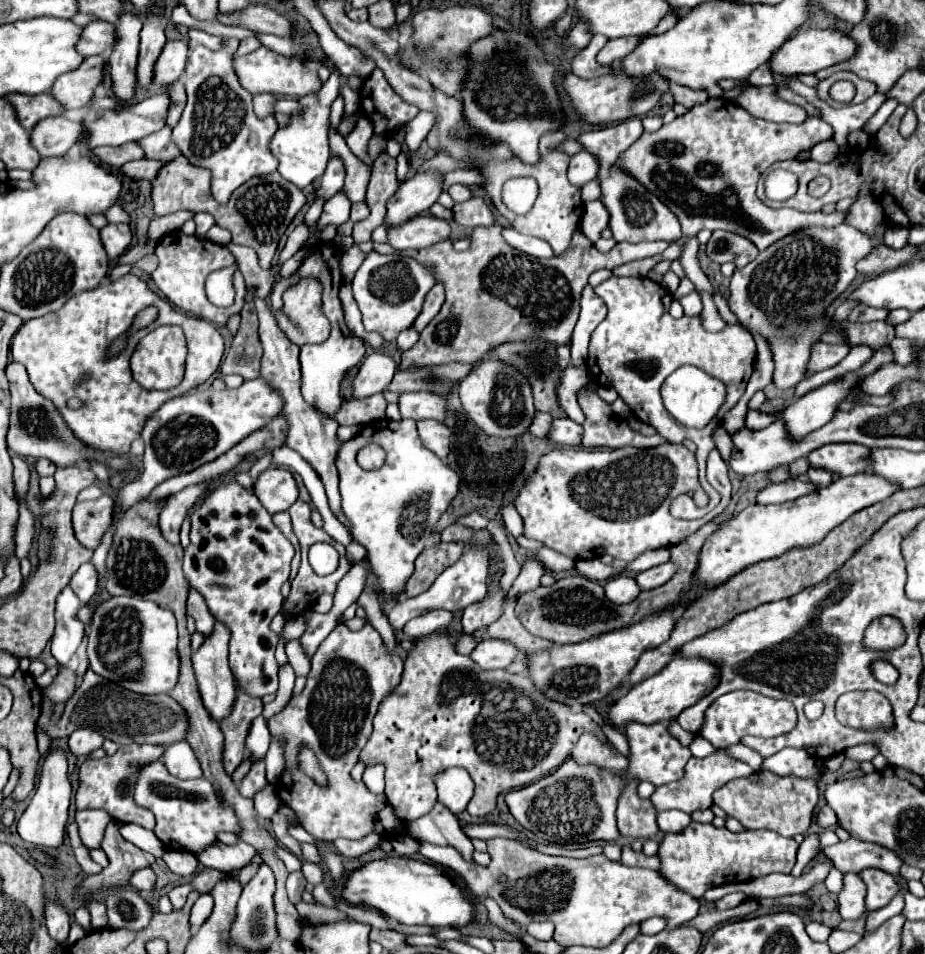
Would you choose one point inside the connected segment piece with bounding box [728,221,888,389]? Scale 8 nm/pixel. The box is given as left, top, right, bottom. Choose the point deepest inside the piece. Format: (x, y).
(784, 292)

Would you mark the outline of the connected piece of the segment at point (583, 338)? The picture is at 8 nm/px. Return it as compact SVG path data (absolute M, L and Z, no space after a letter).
M586 285L580 299L580 319L572 333L572 363L584 365L588 355L588 341L592 331L598 327L598 323L606 317L606 305L600 301L600 297L594 293L592 285Z

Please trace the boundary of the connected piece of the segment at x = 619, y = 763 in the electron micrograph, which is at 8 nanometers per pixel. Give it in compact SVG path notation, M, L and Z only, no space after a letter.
M584 733L578 739L576 747L572 749L572 757L576 757L580 763L594 763L612 771L624 769L628 765L628 759L622 753L618 753L610 743L600 741L594 733Z

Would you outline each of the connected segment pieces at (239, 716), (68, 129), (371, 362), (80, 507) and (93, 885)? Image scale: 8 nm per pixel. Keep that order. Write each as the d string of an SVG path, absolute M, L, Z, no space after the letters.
M238 693L236 705L220 723L220 729L226 737L224 745L224 769L232 773L244 759L244 735L248 735L248 727L252 725L252 719L256 719L264 709L262 699L250 697L246 693Z
M62 115L40 121L32 129L32 145L42 157L60 157L78 143L82 133L82 123L68 121Z
M374 351L362 361L362 367L354 379L354 399L364 399L386 391L394 373L396 361L382 351Z
M102 495L100 499L74 505L72 525L80 545L90 549L96 549L100 545L104 533L110 529L112 523L112 505L114 503L110 495Z
M110 821L106 831L104 831L104 839L101 842L101 848L106 853L108 859L110 859L110 865L106 869L102 869L100 875L92 875L84 881L84 887L82 887L82 903L90 907L90 915L92 915L92 929L104 929L108 919L106 919L106 907L104 903L92 899L92 889L102 889L102 887L122 887L122 885L128 885L128 879L130 875L136 871L136 869L144 869L144 867L150 867L154 863L154 857L150 853L144 853L142 849L138 849L136 845L128 843L122 835L120 835L120 827L124 823L116 823L116 821Z

